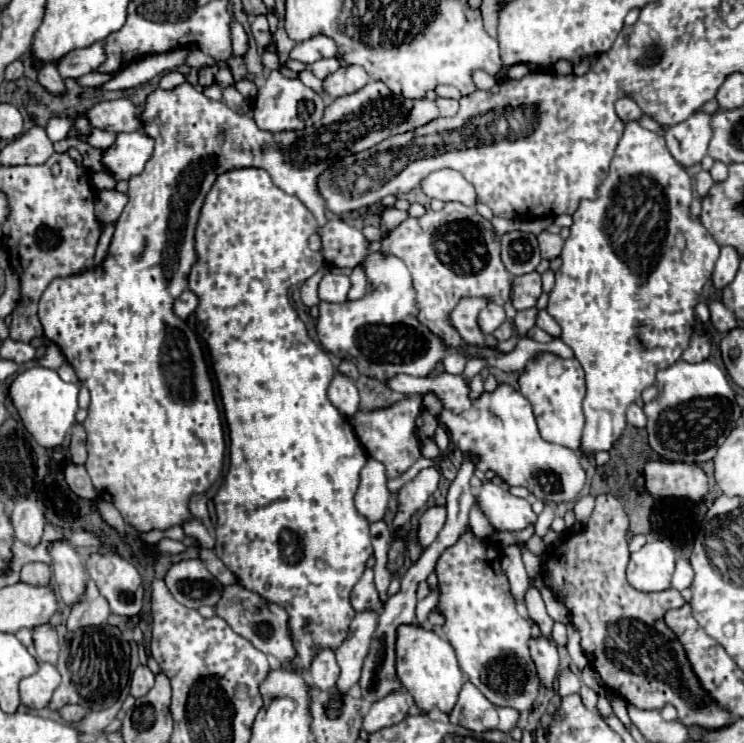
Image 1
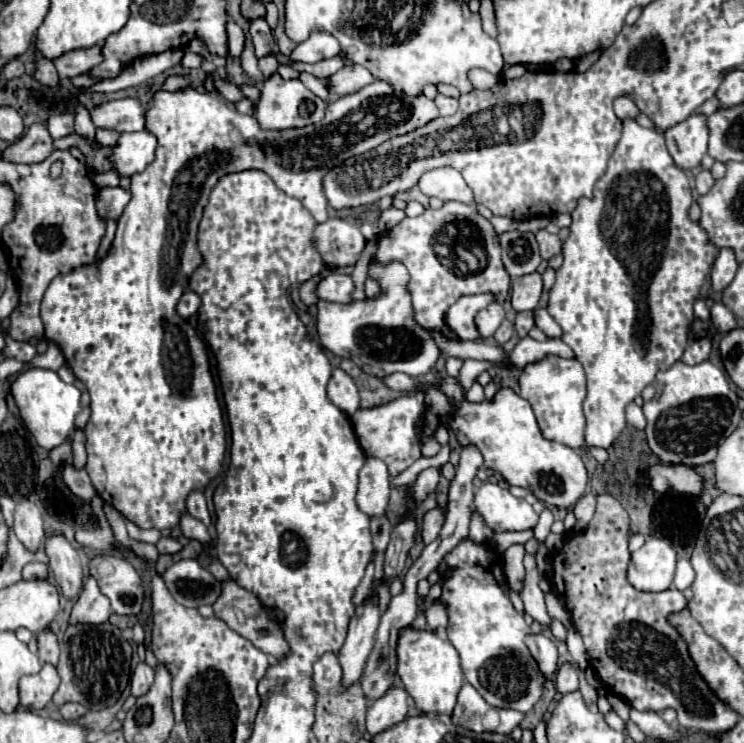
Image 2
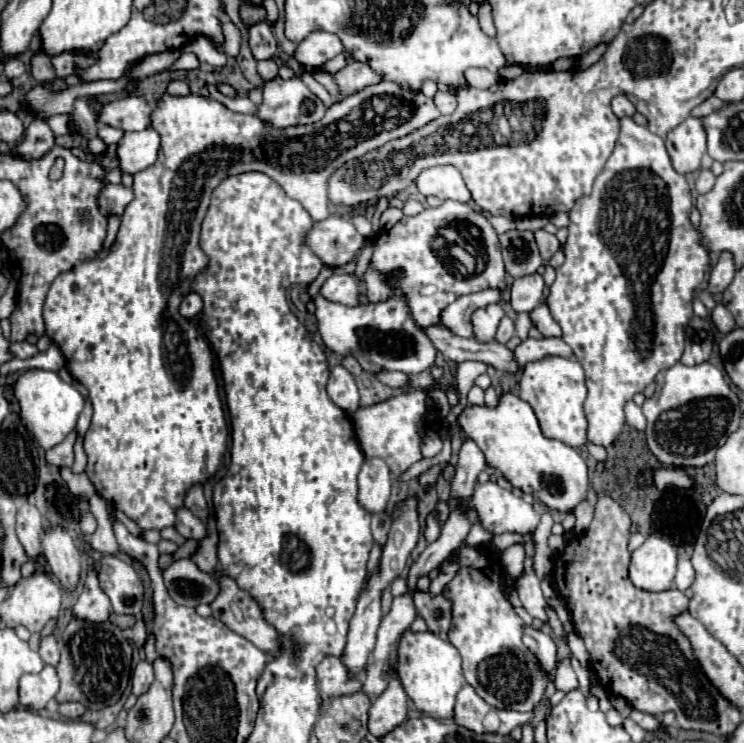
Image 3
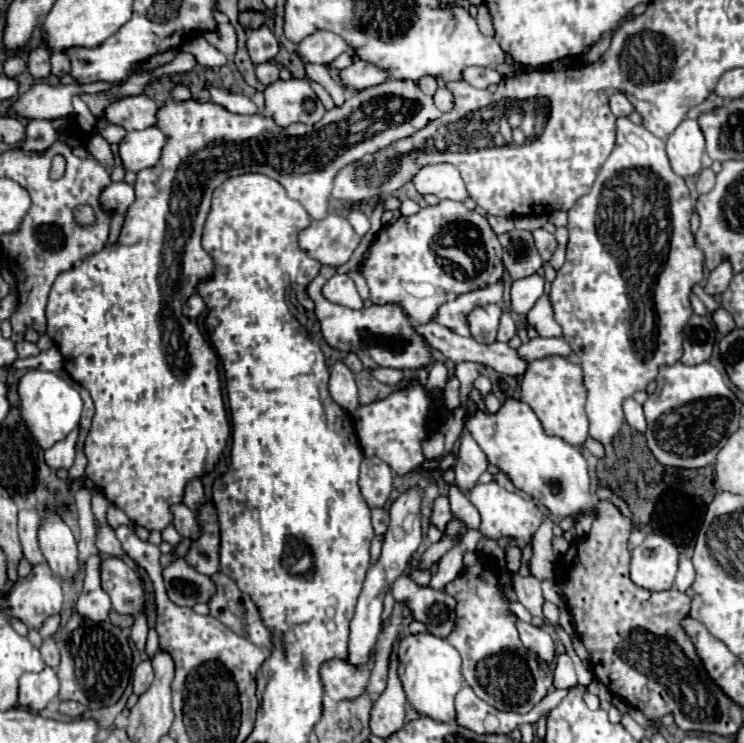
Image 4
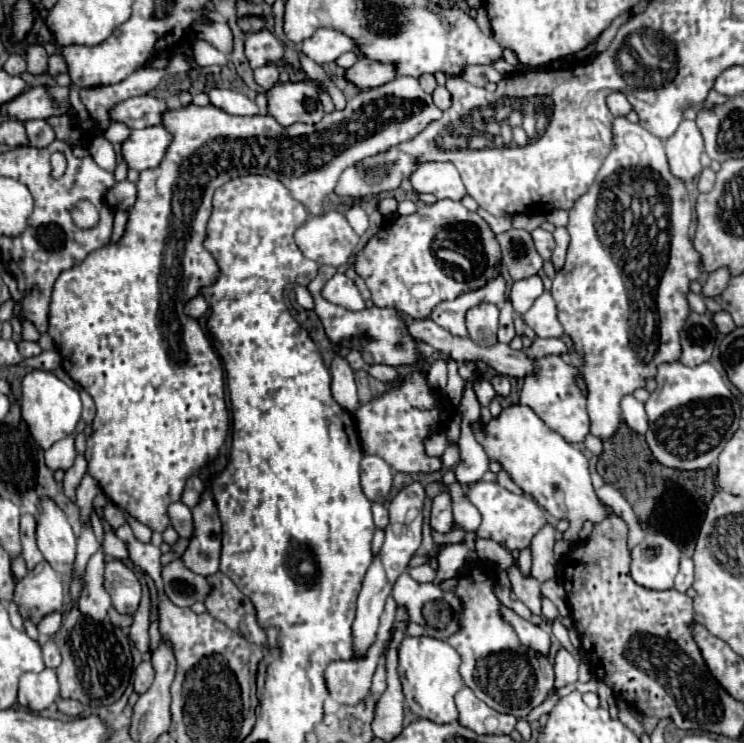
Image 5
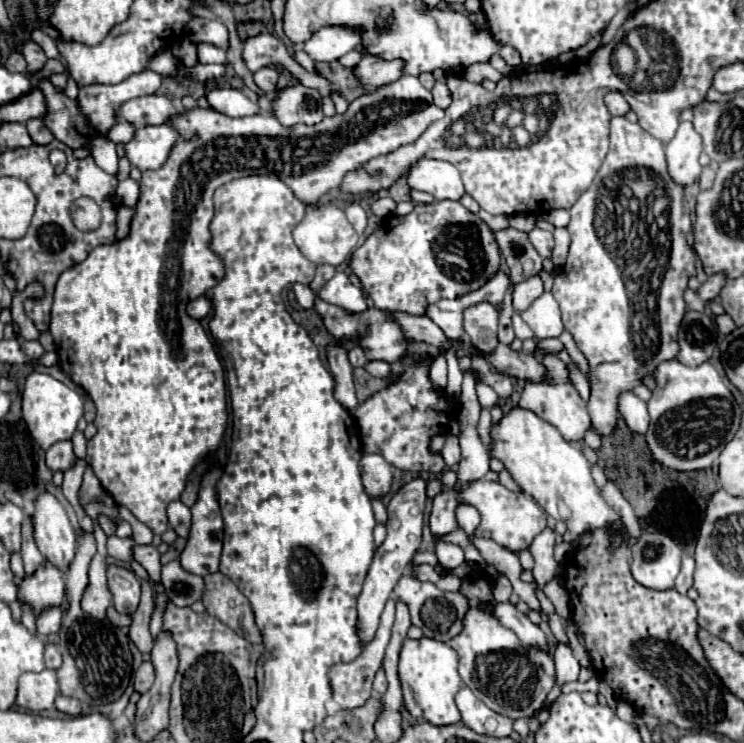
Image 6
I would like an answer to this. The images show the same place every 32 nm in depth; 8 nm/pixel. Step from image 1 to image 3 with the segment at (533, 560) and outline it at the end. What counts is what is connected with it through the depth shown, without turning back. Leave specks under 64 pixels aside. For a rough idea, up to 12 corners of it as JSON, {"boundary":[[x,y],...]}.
{"boundary":[[532,558],[518,580],[518,596],[532,618],[548,622],[546,598]]}

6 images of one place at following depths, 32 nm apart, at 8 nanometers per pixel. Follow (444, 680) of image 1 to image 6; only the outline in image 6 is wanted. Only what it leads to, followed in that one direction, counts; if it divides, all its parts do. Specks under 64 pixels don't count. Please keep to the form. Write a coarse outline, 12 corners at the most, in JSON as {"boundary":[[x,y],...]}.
{"boundary":[[406,638],[398,666],[414,718],[460,722],[458,654]]}

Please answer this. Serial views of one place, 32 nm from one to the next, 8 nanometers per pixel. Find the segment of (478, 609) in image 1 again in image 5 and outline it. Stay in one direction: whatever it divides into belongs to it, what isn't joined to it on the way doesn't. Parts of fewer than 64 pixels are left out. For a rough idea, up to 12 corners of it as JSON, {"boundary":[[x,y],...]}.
{"boundary":[[466,558],[452,590],[460,674],[490,708],[524,718],[554,666],[502,620],[492,564]]}

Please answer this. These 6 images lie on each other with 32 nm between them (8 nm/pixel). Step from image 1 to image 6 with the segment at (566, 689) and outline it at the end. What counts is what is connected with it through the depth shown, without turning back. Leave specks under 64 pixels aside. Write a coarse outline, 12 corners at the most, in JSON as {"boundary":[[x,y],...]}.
{"boundary":[[558,644],[556,684],[578,680],[580,664],[566,644]]}

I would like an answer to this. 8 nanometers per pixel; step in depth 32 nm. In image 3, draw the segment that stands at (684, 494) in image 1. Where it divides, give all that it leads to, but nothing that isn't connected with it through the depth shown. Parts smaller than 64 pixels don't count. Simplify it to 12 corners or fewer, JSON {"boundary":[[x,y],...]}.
{"boundary":[[684,468],[654,470],[654,486],[694,490],[696,480]]}

